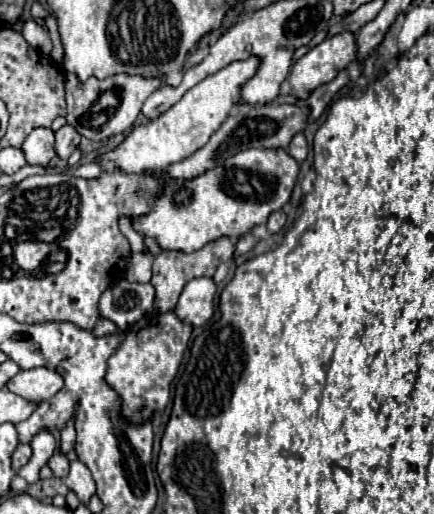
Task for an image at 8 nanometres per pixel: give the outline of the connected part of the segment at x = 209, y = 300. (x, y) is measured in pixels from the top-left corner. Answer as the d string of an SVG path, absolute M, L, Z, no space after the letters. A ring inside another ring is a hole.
M210 277L192 279L186 283L174 311L184 323L194 327L206 325L214 317L214 295L216 283Z

